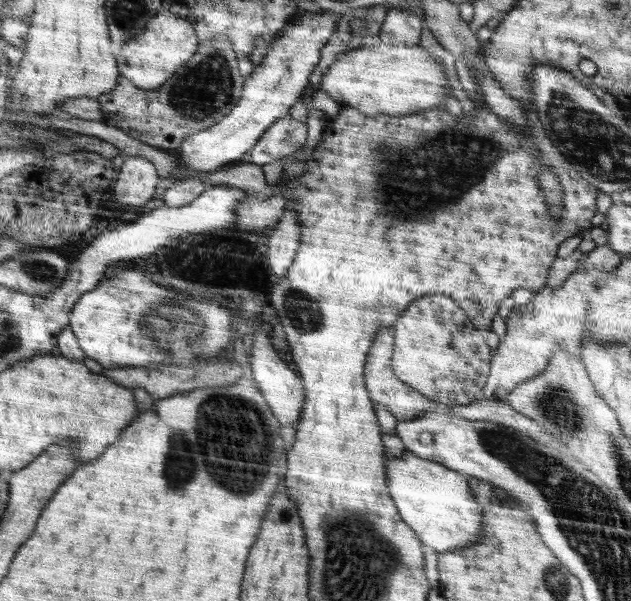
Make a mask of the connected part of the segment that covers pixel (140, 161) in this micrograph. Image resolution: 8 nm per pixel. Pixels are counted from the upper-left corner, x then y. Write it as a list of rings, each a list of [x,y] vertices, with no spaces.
[[[128,156],[109,194],[116,197],[118,207],[133,210],[133,207],[142,207],[152,199],[160,180],[157,167],[148,159]]]

